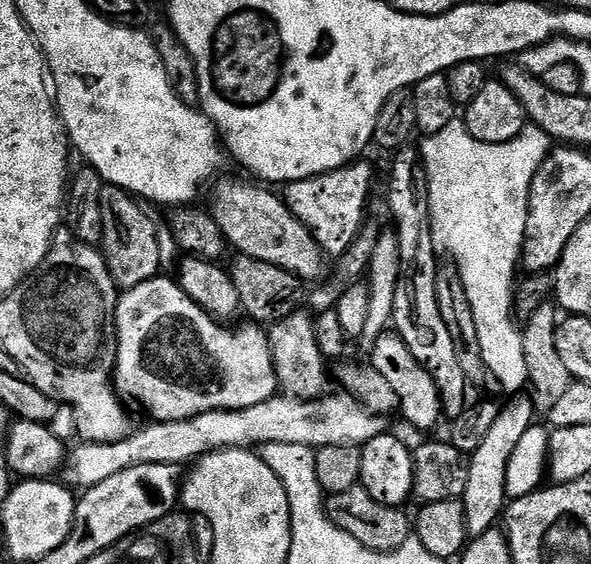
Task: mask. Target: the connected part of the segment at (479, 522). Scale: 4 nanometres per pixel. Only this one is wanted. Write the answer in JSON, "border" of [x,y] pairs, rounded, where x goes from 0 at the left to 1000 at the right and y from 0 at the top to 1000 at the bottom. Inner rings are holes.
{"border":[[[873,702],[858,722],[848,725],[844,738],[836,745],[829,768],[816,787],[799,803],[792,816],[792,842],[788,844],[788,872],[782,885],[788,908],[788,943],[794,956],[816,950],[816,943],[834,938],[848,924],[861,888],[858,876],[858,823],[865,803],[875,793],[885,771],[904,752],[900,741],[900,713],[893,706]]]}

